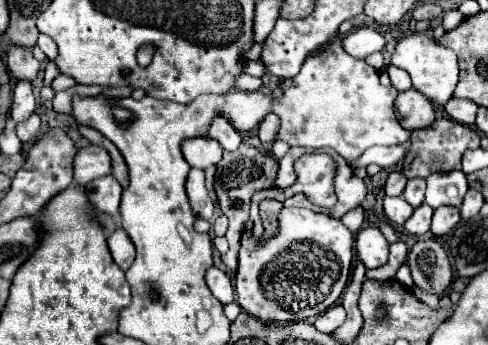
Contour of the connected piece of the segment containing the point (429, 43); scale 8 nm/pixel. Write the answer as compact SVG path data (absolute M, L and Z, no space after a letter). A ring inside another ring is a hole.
M413 33L411 37L401 39L397 43L395 51L393 51L391 65L405 69L409 73L411 81L413 81L413 87L419 93L423 93L427 99L431 99L439 105L445 105L453 97L453 91L455 91L455 85L457 85L457 75L459 75L457 55L451 49L439 45L431 35Z

